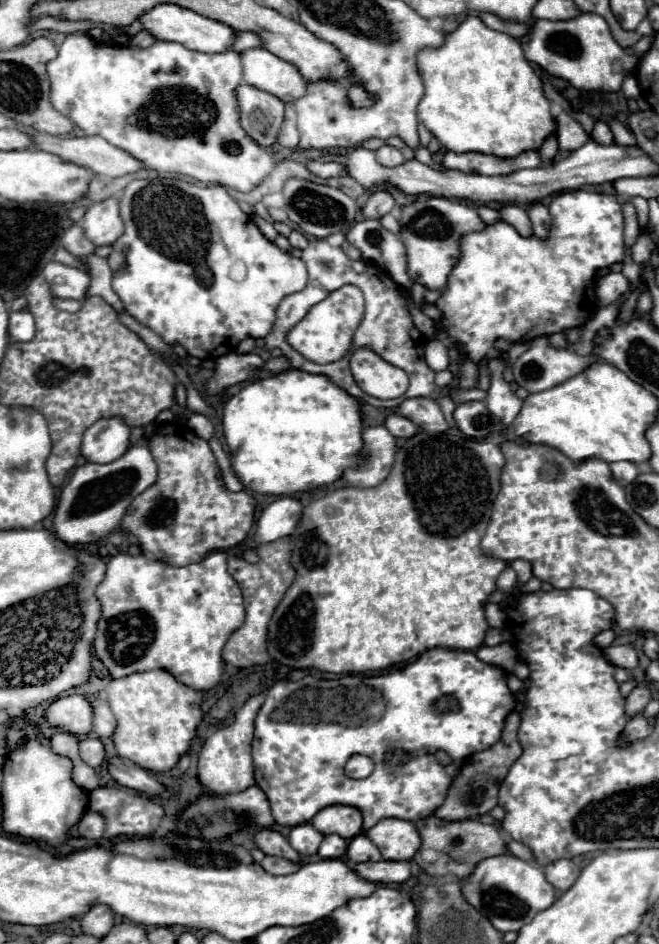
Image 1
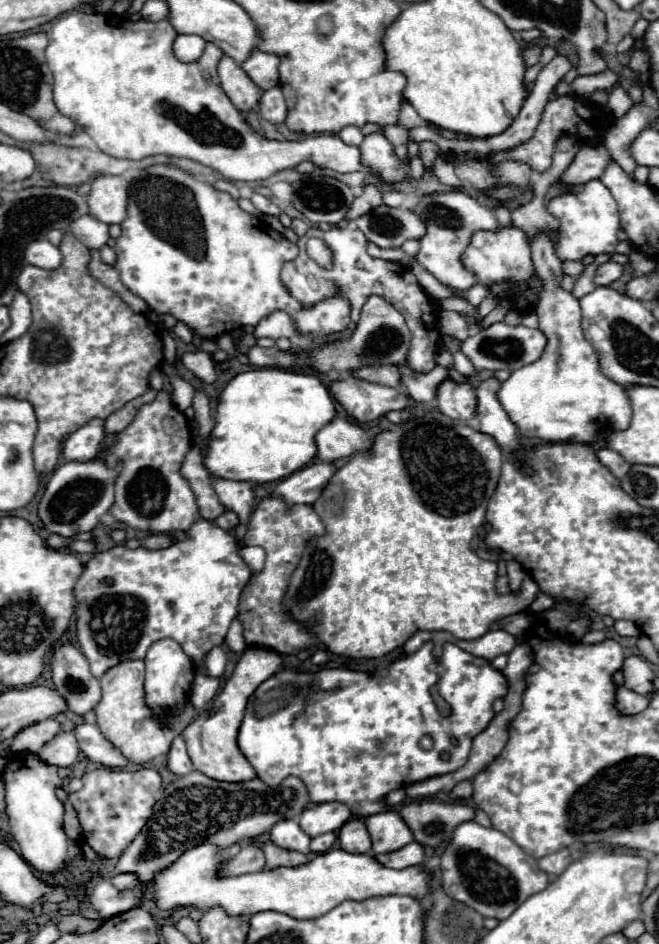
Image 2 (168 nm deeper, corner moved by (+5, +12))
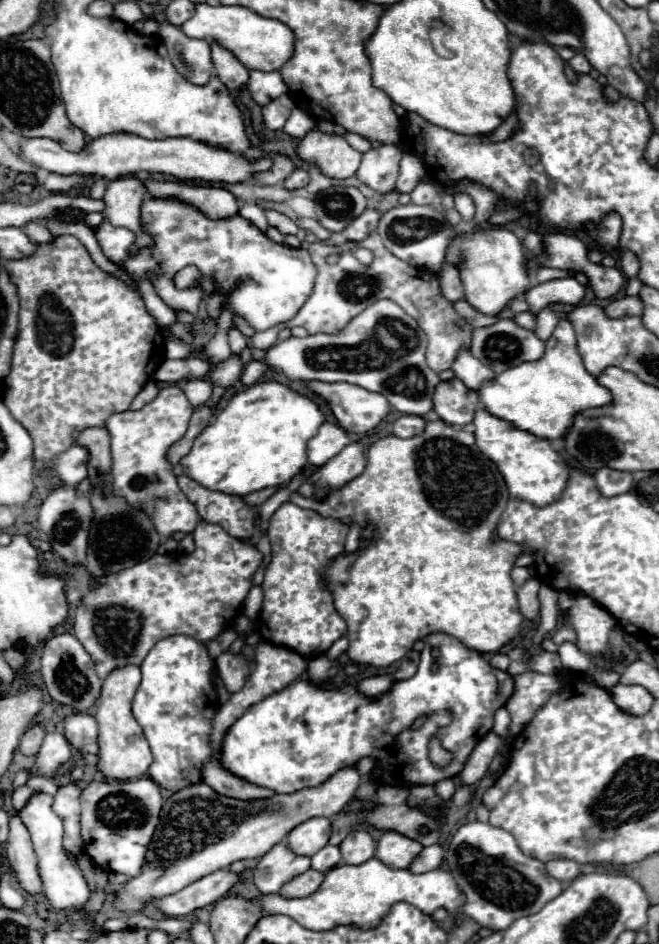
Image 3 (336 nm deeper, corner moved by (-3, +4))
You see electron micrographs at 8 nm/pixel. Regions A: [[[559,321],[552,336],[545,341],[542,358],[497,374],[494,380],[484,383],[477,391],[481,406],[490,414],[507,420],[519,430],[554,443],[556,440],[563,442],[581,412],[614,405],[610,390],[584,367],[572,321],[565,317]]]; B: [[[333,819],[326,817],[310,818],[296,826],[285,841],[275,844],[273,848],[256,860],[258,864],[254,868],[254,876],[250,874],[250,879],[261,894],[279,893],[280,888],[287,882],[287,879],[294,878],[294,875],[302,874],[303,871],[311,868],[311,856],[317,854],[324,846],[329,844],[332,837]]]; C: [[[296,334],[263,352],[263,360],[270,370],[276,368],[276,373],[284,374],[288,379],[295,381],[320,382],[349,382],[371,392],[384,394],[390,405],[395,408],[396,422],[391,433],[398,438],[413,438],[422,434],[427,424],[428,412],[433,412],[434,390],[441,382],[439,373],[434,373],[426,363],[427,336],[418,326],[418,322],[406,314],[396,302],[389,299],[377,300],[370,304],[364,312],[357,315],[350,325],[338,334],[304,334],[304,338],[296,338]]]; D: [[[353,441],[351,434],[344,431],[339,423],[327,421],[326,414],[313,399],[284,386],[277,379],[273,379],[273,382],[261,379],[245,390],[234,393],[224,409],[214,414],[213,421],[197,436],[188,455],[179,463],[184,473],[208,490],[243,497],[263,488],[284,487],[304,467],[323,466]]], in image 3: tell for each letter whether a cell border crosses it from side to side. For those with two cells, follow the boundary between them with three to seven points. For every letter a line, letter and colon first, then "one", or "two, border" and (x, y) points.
A: one
B: two, border (284, 841), (297, 853), (310, 857)
C: two, border (398, 414), (415, 414), (425, 417)
D: two, border (326, 420), (306, 444), (309, 465)

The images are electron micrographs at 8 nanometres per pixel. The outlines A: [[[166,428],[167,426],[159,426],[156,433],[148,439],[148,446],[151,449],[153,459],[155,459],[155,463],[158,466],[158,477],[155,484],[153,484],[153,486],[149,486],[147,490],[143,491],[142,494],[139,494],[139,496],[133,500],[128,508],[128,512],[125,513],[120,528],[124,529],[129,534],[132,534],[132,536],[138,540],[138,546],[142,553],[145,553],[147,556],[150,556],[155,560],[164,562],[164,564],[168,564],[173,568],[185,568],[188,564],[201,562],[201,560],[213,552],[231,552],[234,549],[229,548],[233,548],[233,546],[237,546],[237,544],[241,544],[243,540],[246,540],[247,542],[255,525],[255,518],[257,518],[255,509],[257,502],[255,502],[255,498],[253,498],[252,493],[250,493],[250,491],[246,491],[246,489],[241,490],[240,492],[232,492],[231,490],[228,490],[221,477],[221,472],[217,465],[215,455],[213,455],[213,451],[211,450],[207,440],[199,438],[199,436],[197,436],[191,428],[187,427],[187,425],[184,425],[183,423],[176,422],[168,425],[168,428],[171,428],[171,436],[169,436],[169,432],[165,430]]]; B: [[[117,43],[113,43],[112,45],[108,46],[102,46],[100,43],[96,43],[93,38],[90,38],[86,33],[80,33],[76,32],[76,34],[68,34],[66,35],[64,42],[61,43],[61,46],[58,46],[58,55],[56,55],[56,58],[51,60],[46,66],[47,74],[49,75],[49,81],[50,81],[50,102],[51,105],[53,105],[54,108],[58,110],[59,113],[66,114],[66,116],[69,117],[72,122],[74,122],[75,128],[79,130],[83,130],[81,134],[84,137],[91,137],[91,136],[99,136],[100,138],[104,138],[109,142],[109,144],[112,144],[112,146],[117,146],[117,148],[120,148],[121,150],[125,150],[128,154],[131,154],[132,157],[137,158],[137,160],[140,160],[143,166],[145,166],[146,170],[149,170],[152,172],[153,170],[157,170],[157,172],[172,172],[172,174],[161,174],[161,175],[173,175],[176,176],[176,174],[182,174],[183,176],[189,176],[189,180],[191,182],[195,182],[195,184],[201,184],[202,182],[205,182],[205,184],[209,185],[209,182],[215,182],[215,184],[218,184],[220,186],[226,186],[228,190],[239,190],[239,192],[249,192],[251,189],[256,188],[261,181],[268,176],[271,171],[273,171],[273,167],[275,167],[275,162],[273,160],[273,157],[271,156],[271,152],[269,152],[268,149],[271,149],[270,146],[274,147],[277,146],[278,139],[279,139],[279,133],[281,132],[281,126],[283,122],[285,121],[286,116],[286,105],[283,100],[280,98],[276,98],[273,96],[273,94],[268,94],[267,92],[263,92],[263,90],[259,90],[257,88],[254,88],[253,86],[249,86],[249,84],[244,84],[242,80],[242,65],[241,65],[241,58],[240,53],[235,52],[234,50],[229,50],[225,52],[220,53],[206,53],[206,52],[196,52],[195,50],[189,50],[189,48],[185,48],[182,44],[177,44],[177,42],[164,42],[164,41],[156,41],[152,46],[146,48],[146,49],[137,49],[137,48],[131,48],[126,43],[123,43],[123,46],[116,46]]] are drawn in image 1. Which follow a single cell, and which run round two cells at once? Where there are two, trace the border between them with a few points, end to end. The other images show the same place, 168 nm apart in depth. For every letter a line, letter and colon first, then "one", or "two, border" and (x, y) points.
A: one
B: two, border (242, 83), (235, 89), (239, 124), (261, 146), (268, 148)

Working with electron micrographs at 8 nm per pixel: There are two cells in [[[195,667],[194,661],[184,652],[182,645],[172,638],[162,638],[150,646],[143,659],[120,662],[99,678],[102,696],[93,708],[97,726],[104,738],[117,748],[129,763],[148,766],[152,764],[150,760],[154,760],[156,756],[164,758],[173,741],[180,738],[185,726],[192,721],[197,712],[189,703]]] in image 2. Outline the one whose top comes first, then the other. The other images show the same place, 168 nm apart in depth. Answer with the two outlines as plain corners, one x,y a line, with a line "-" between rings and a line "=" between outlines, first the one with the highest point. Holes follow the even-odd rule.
162,638
154,642
143,658
145,665
144,702
153,718
163,727
173,725
173,711
184,707
190,701
191,687
194,682
195,667
192,658
184,652
182,645
172,638
=
143,659
128,660
112,666
99,678
102,696
93,711
97,726
104,738
114,748
117,748
129,763
148,766
152,764
150,760
154,760
156,756
164,758
167,755
173,741
180,738
185,726
192,721
197,711
191,703
187,703
184,707
173,711
173,725
163,727
161,722
153,718
152,711
144,702
144,679
145,665

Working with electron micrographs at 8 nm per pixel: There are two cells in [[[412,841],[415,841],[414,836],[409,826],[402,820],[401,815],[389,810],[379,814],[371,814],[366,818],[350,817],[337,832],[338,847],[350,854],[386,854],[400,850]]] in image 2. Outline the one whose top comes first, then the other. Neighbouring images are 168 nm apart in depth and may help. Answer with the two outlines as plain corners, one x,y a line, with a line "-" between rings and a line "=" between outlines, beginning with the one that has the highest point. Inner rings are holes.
387,810
379,814
371,814
365,818
365,824
370,833
373,855
400,850
415,841
409,826
398,812
=
350,817
337,832
338,847
350,854
371,853
372,841
365,818

